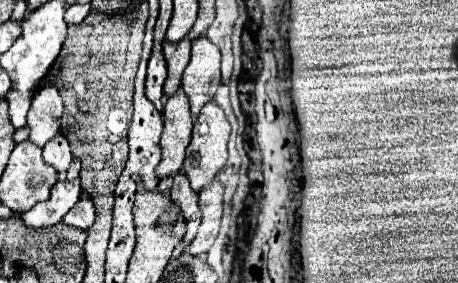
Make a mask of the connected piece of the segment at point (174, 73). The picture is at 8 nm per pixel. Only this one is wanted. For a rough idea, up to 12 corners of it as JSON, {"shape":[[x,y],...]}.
{"shape":[[191,40],[165,42],[167,80],[163,94],[179,90],[181,74],[191,56]]}

